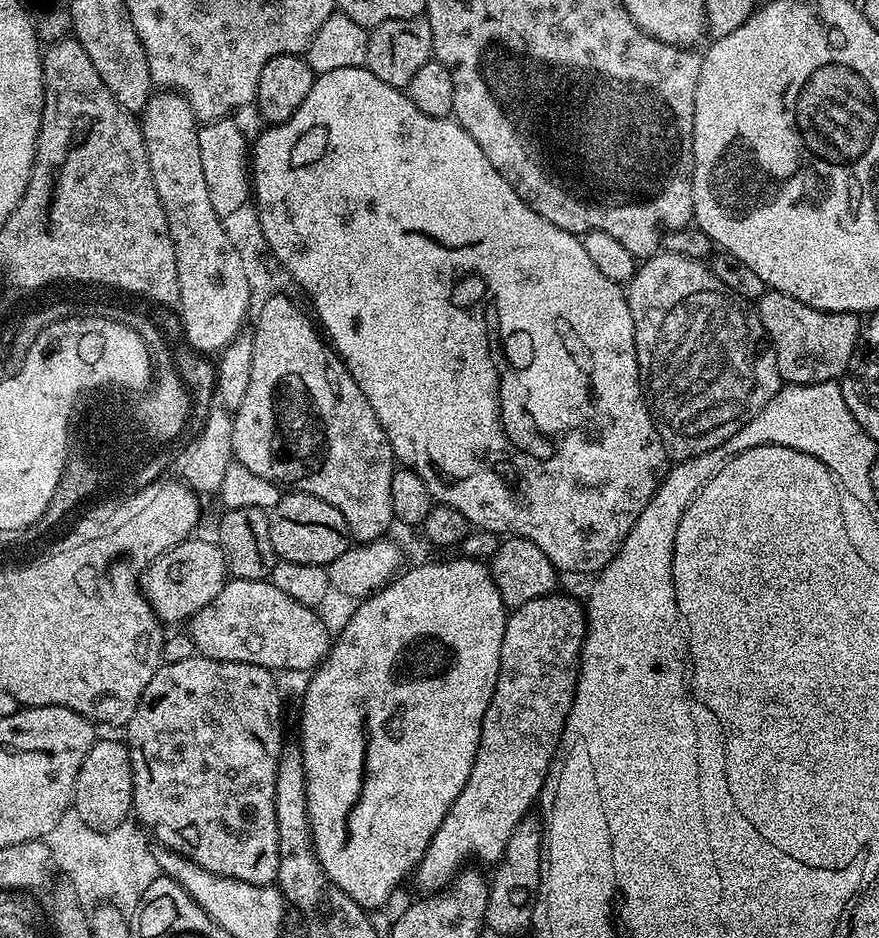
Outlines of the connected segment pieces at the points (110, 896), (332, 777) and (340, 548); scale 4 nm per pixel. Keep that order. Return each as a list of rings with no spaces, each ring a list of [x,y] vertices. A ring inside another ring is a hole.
[[[67,817],[59,819],[58,825],[54,826],[44,841],[52,851],[57,869],[61,869],[66,874],[65,879],[74,886],[81,904],[94,906],[109,900],[109,903],[118,905],[123,911],[135,913],[142,894],[161,875],[155,853],[151,847],[140,842],[143,831],[125,827],[123,838],[121,831],[95,833],[85,824],[74,822],[72,825],[70,820]]]
[[[461,559],[444,560],[441,564],[420,564],[409,572],[401,571],[387,588],[381,588],[373,596],[361,599],[357,603],[360,605],[353,610],[352,617],[345,622],[340,637],[335,637],[324,663],[307,677],[308,689],[304,692],[304,705],[300,708],[298,743],[300,753],[304,756],[308,791],[306,802],[314,846],[318,862],[322,862],[322,870],[326,870],[328,877],[365,910],[380,910],[385,907],[384,903],[403,882],[404,875],[407,872],[409,875],[424,857],[438,826],[442,826],[442,818],[446,818],[450,806],[454,806],[458,794],[462,794],[462,786],[466,786],[466,778],[470,778],[470,770],[476,761],[482,718],[496,689],[502,638],[509,613],[498,594],[491,567],[483,559]]]
[[[288,490],[280,497],[280,501],[268,512],[270,522],[270,542],[274,546],[277,557],[290,562],[302,562],[303,564],[323,564],[327,565],[338,558],[338,554],[346,554],[346,550],[352,547],[352,531],[350,526],[346,526],[346,518],[330,502],[322,502],[322,498],[311,496],[305,492]]]

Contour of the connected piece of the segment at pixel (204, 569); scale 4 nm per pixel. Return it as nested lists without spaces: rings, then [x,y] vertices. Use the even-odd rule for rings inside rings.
[[[189,538],[183,540],[178,546],[174,546],[168,552],[163,552],[156,561],[147,568],[142,577],[142,591],[148,604],[154,610],[154,614],[165,625],[176,624],[172,626],[180,626],[183,622],[191,621],[194,614],[198,614],[198,610],[202,610],[202,606],[206,606],[212,601],[218,593],[223,590],[226,581],[229,579],[228,567],[224,561],[224,552],[220,549],[219,543],[208,540],[196,540],[197,538]]]

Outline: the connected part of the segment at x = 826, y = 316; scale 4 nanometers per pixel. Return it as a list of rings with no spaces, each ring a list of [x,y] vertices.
[[[771,290],[765,291],[754,307],[776,355],[778,374],[784,384],[839,381],[847,372],[862,331],[862,320],[857,313],[818,310],[806,306],[806,302],[798,302],[798,298],[790,298],[790,294]]]

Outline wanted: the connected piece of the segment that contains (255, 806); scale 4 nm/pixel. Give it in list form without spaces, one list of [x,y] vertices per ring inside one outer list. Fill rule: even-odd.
[[[199,654],[182,662],[161,663],[126,725],[126,743],[132,763],[132,806],[135,819],[140,819],[145,825],[140,824],[156,835],[157,845],[168,848],[187,860],[193,860],[198,866],[214,874],[238,878],[251,884],[272,884],[278,874],[278,822],[274,814],[274,794],[282,739],[280,740],[280,688],[272,676],[275,675],[262,666],[222,662]]]

